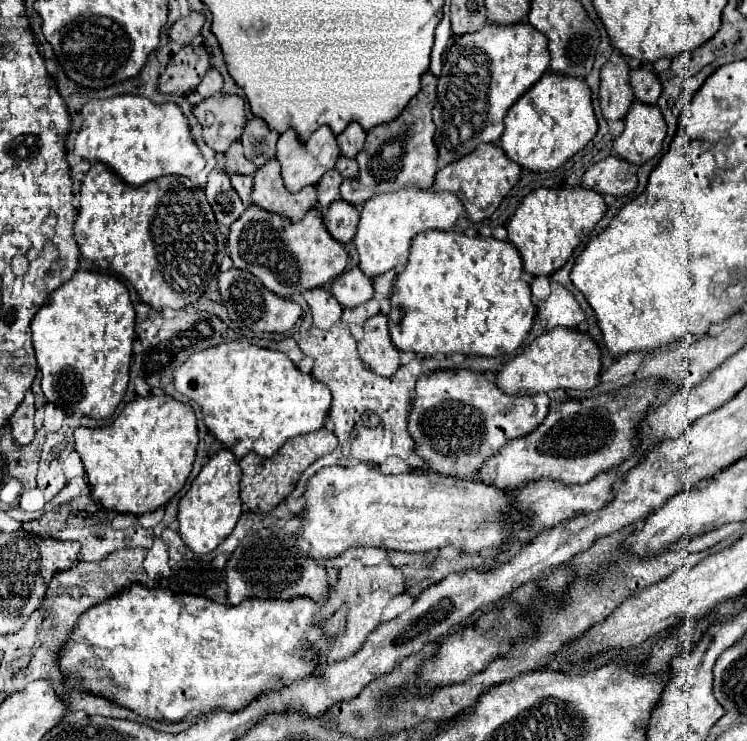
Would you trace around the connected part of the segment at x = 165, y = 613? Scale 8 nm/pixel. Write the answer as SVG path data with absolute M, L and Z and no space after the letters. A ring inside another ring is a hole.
M134 584L132 588L122 590L114 598L90 608L80 616L70 640L62 650L60 666L64 674L70 676L70 686L82 680L84 688L134 710L142 718L178 722L184 718L198 718L212 708L238 712L264 690L274 690L310 676L320 666L320 660L308 658L306 650L318 652L320 658L326 658L326 652L316 650L306 640L306 632L322 624L328 636L336 636L344 630L346 612L348 606L344 604L330 618L318 622L320 604L308 596L290 600L248 598L238 606L232 606L218 604L204 596L176 594L162 588Z

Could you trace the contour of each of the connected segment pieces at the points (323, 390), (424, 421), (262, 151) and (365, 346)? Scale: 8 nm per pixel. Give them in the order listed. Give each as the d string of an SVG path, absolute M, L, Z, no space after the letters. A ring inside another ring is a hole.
M246 340L194 352L174 370L174 386L200 404L208 430L236 458L250 450L272 456L288 438L320 430L332 402L330 390L310 374L300 372L286 354L258 348Z
M456 368L456 370L438 370L438 372L432 372L432 374L422 374L418 378L418 382L416 382L416 400L412 402L412 410L410 410L410 416L408 416L408 434L414 440L416 454L428 464L428 468L432 472L438 472L438 474L444 474L444 476L456 476L456 478L472 478L472 472L480 472L480 464L484 464L484 460L488 460L488 456L492 456L492 452L496 452L496 448L502 448L508 440L516 440L520 436L528 436L528 432L534 432L542 424L544 416L548 414L548 404L550 404L550 398L546 394L508 396L508 394L500 392L496 388L496 384L490 382L482 372L472 372L472 370L462 370L462 368Z
M260 118L248 120L244 134L240 138L240 142L244 144L246 158L258 166L262 166L266 160L274 158L278 136L280 134L270 132L270 128L268 128L268 124L264 124L264 120L260 120Z
M376 314L362 326L364 334L358 342L358 352L364 364L368 364L380 376L392 376L400 362L398 362L398 348L390 340L388 322L384 314Z

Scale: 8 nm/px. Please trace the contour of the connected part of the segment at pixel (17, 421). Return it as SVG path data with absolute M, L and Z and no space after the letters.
M28 390L22 404L16 408L16 412L10 416L10 426L12 426L12 436L16 444L30 444L34 438L34 394Z

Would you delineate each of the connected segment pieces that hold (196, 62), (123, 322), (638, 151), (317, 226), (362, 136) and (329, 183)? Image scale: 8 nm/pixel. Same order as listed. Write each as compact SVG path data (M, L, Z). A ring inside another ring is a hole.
M204 44L182 46L176 54L172 54L166 70L160 76L158 88L164 94L172 92L186 94L200 84L208 68L210 68L210 54Z
M78 270L68 282L56 288L44 306L32 318L32 344L36 350L38 368L42 372L42 392L48 402L62 408L66 414L80 412L90 418L110 418L124 398L128 386L128 368L132 360L136 312L126 286L106 274Z
M632 102L624 116L624 132L614 140L614 152L632 164L642 164L660 152L664 138L666 122L660 108Z
M250 204L248 210L230 226L226 248L236 268L248 270L266 288L282 298L318 288L334 280L334 276L344 272L348 262L346 246L330 236L322 214L316 208L308 210L302 220L290 222L286 216L276 216L264 212L256 204Z
M348 124L346 130L338 136L338 146L340 146L340 152L348 158L354 158L360 150L362 150L362 144L366 140L366 130L360 128L360 124Z
M332 168L332 170L328 170L324 176L322 176L322 180L318 182L318 204L322 206L322 208L326 208L326 206L330 206L332 202L336 202L336 200L340 200L340 184L342 184L342 176L340 176L340 172L336 170L336 168Z

